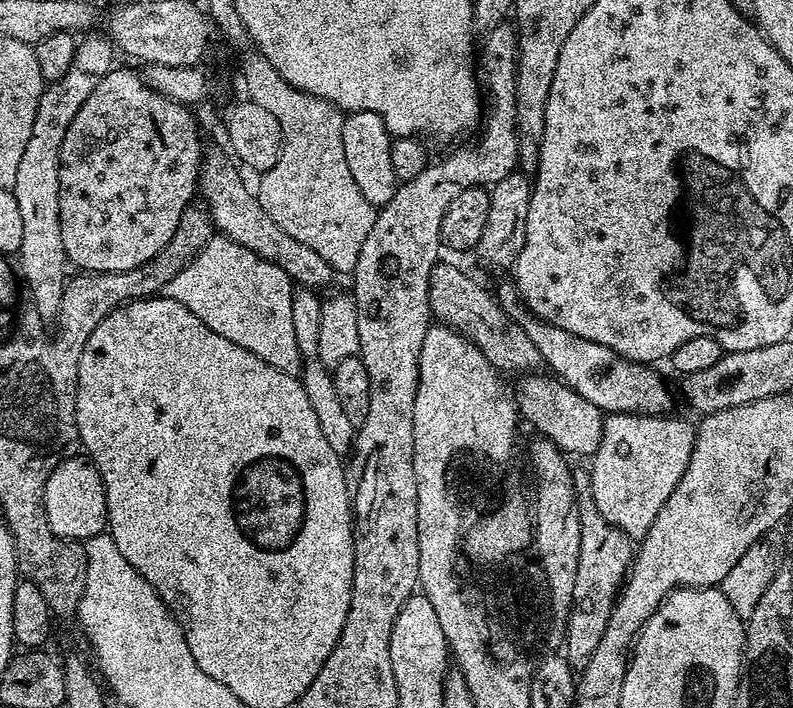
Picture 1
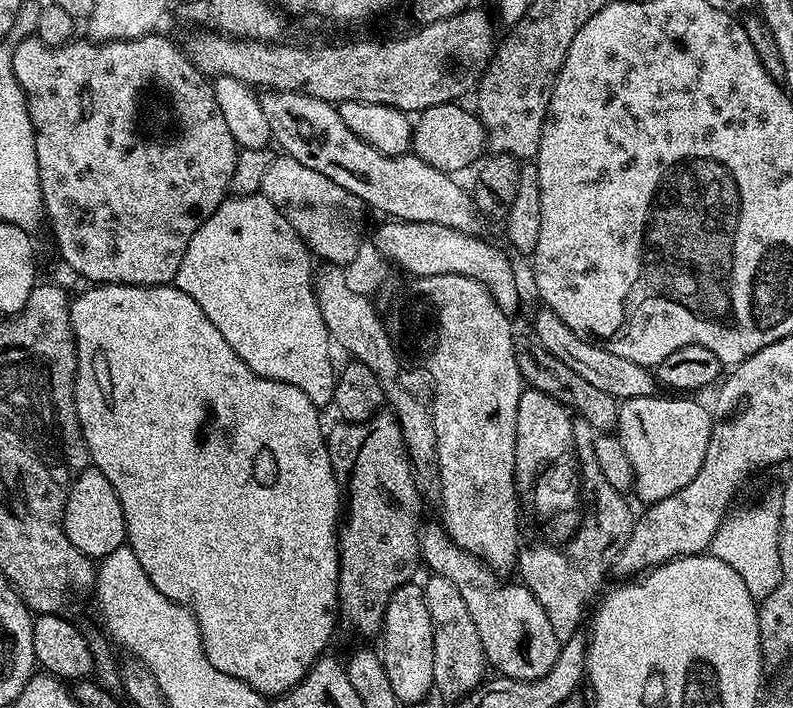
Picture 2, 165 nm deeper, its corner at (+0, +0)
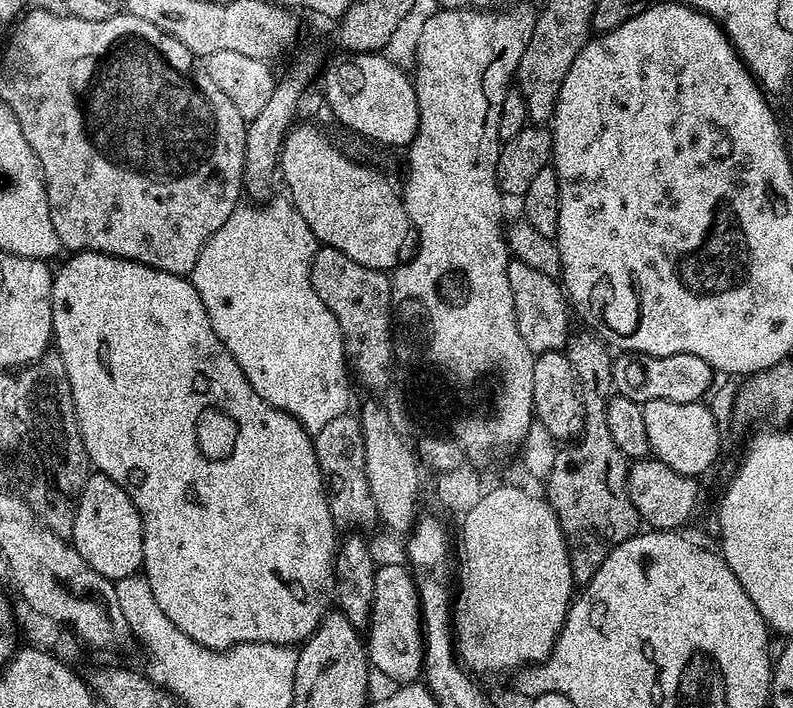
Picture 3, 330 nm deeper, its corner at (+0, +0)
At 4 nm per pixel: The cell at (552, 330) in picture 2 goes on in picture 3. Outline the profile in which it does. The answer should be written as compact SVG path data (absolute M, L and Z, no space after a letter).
M515 258L508 261L508 277L510 278L510 294L514 294L514 325L515 335L530 346L530 350L537 354L541 352L559 352L567 345L570 339L568 332L568 316L570 305L568 297L564 295L561 281L554 277L542 274Z

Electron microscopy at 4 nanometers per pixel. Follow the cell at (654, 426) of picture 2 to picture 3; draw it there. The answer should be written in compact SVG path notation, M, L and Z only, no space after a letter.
M661 400L646 402L642 407L649 453L678 474L703 477L703 472L720 456L720 428L713 409L704 402L687 404Z

